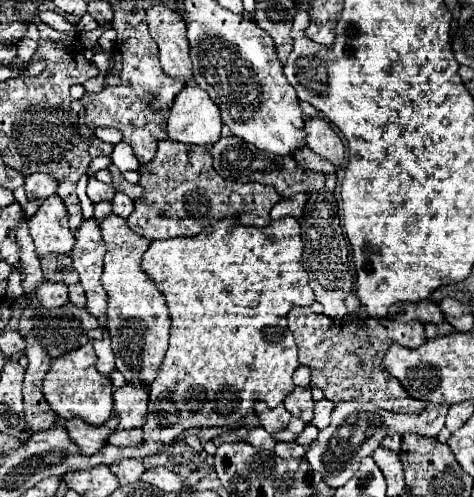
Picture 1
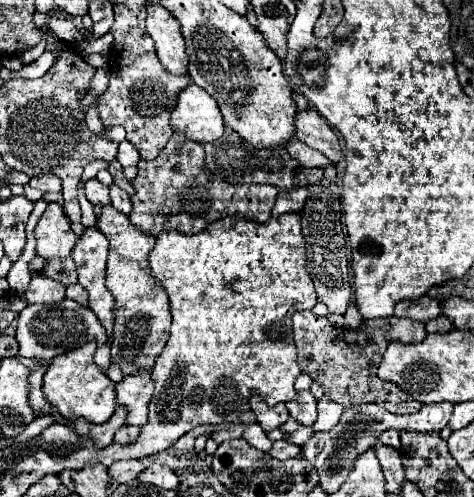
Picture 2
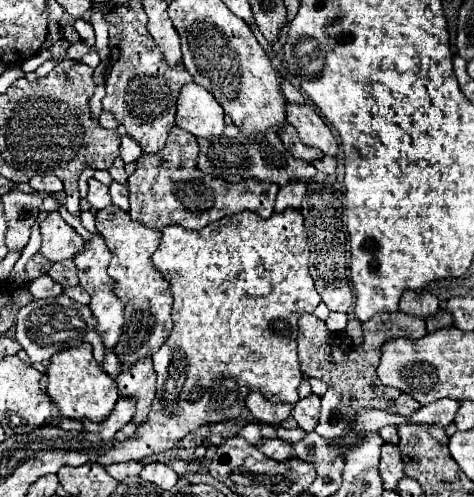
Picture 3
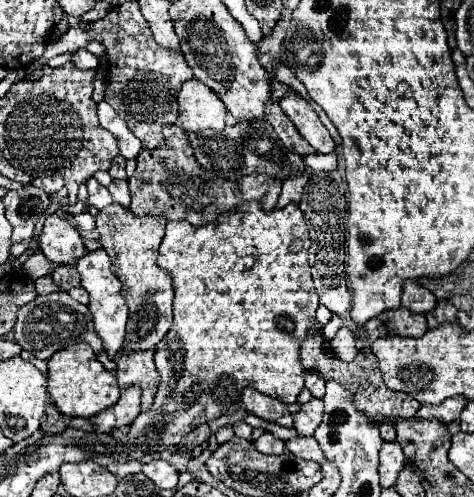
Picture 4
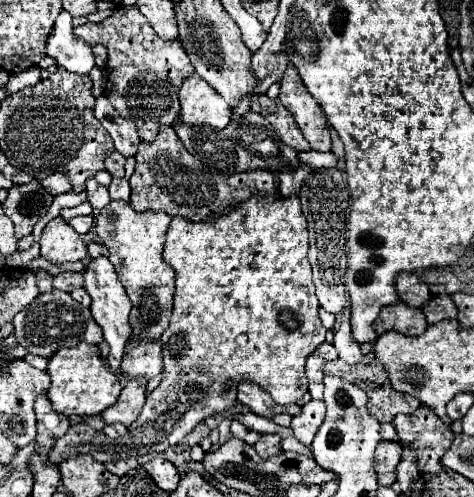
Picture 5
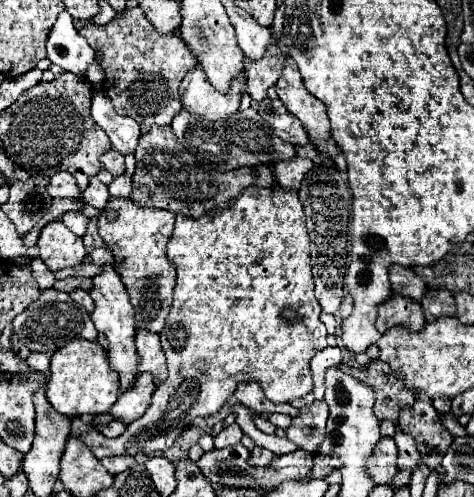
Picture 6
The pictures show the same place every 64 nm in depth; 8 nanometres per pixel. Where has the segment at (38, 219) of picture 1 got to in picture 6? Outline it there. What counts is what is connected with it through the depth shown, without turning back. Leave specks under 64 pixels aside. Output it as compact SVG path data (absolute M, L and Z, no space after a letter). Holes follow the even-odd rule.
M60 220L44 226L38 238L38 246L40 246L40 258L52 272L76 266L86 256L82 238L72 234Z

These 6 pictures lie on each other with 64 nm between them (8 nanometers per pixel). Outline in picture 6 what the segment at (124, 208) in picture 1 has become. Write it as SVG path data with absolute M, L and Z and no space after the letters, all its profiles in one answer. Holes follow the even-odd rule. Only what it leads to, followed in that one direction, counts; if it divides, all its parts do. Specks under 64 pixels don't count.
M118 176L108 186L108 190L110 190L110 196L124 196L124 198L128 198L130 192L132 192L132 178L130 176Z

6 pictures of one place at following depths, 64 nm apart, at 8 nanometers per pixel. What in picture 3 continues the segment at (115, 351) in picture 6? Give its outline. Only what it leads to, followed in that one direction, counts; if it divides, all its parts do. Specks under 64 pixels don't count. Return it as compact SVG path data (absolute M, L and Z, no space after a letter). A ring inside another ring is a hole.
M94 234L92 240L86 244L84 252L74 256L74 264L78 268L78 278L80 278L80 286L84 290L88 290L90 294L90 310L96 318L96 330L102 336L102 342L108 350L112 350L116 346L116 342L120 340L122 334L122 326L124 326L124 304L118 300L118 296L114 294L114 280L108 276L106 268L110 262L110 252L108 248L104 248L104 238Z

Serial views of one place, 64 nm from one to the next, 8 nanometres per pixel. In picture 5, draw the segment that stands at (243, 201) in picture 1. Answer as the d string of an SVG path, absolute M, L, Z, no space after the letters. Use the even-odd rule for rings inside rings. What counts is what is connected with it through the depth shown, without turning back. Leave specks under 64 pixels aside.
M172 126L158 128L154 142L142 142L138 146L136 170L130 176L130 188L130 206L134 210L164 210L170 216L184 216L194 222L214 220L218 214L224 214L244 202L250 194L278 196L274 174L268 170L250 170L224 180L210 174L204 164L200 164L200 160L196 160L184 144L180 144Z

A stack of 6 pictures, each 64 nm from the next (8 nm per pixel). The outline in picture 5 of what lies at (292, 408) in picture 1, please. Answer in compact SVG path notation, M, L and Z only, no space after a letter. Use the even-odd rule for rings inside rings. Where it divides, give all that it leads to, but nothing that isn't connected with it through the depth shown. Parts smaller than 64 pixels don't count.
M310 400L308 404L302 406L302 412L292 418L290 424L292 436L302 444L310 446L318 428L324 422L324 416L326 416L326 404L322 400Z

